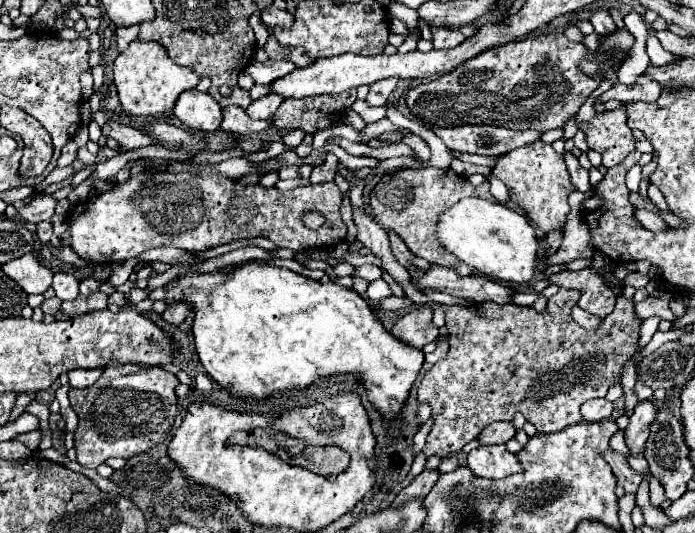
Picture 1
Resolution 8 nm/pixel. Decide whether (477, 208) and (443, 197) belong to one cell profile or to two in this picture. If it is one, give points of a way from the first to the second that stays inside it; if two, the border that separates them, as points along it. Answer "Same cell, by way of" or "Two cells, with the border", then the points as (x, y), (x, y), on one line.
Two cells, with the border (460, 260), (439, 244), (437, 220), (440, 218), (440, 215), (462, 199), (468, 197), (479, 197), (480, 199), (497, 202)

